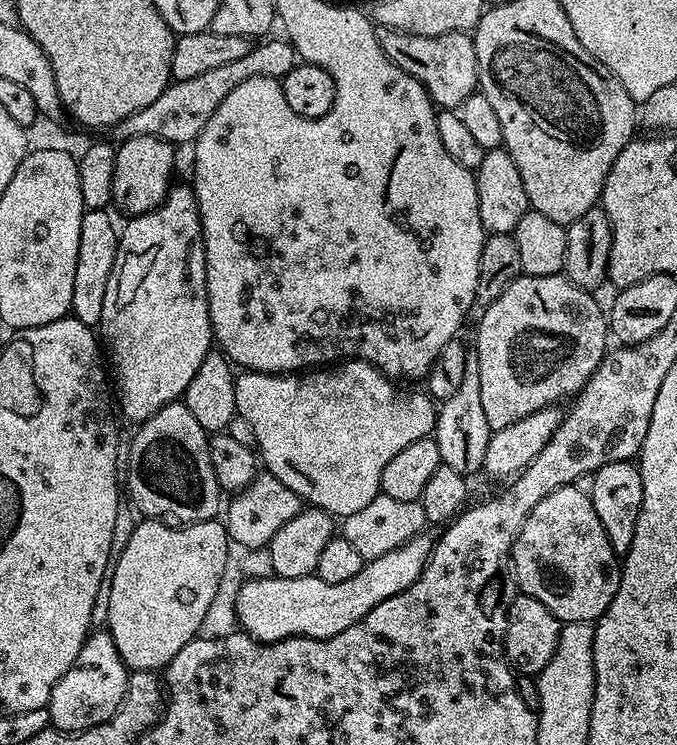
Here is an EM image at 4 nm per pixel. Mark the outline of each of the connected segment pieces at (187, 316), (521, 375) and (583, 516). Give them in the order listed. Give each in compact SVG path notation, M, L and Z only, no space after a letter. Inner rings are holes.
M173 183L172 187L168 189L168 196L157 208L141 216L131 217L127 222L129 224L125 228L123 225L122 231L119 233L120 241L114 258L114 270L110 270L110 282L106 282L106 303L102 306L102 318L98 325L98 332L106 345L107 355L108 352L112 355L112 368L116 371L114 392L115 395L116 392L120 395L119 411L121 408L128 420L143 422L152 417L158 410L162 410L162 406L179 401L183 397L186 386L190 386L190 378L194 378L194 374L198 374L198 366L202 366L202 358L206 358L206 354L213 351L214 337L210 322L210 310L208 309L208 295L206 294L206 254L204 253L204 241L200 234L198 202L192 192L191 183Z
M522 274L495 302L487 305L481 311L484 313L481 314L480 325L476 328L474 355L478 358L478 382L482 382L482 411L485 412L486 422L493 430L510 426L514 422L518 422L518 418L526 418L526 414L534 414L536 410L559 405L561 403L559 400L563 396L569 396L569 398L579 396L588 380L598 370L600 363L604 361L610 348L610 343L608 344L610 329L605 309L603 307L600 309L599 302L592 296L595 295L589 289L579 288L564 274L559 276L526 276Z
M580 486L554 490L546 494L546 498L542 498L534 510L530 510L522 530L512 543L510 563L517 589L525 596L538 598L538 602L542 602L542 606L546 606L546 610L550 610L550 614L554 614L564 624L599 620L610 602L614 602L614 594L618 594L621 557L610 546L610 538L606 530L602 530L598 514L594 514L591 495L585 489L583 492Z

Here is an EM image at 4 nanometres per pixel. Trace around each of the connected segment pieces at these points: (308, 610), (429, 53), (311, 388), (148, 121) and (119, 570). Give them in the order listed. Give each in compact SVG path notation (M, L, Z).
M422 531L402 546L389 550L388 553L373 560L365 560L364 568L358 570L358 574L354 574L354 578L350 578L346 582L322 582L322 578L318 578L314 574L302 578L282 578L275 574L269 574L245 579L243 581L245 584L236 592L236 616L240 619L239 627L262 644L273 644L279 640L288 640L292 636L305 636L315 640L334 638L338 634L342 634L342 630L350 630L350 626L354 626L362 618L366 618L366 614L370 614L370 610L374 610L374 606L386 602L386 598L394 598L394 594L402 594L402 590L406 590L410 586L414 586L414 582L418 582L432 553L434 536L430 532Z
M376 28L378 46L390 58L390 62L397 64L406 74L418 78L422 86L428 91L432 103L440 110L459 109L470 94L477 91L480 79L478 78L478 54L474 50L472 36L468 32L451 32L437 36L411 36L398 30Z
M349 358L337 363L335 366L324 366L319 370L308 370L303 374L241 371L236 376L234 402L236 403L236 415L241 416L246 422L250 422L250 430L254 430L255 447L258 449L258 456L263 467L272 472L274 478L278 478L278 482L290 486L290 490L294 490L294 494L298 494L305 505L320 508L333 518L343 518L350 514L358 514L358 510L362 510L362 506L374 502L374 498L381 495L382 470L386 470L386 465L389 464L390 458L394 458L394 454L406 450L406 446L410 446L410 442L418 442L422 438L432 436L435 433L438 408L432 397L424 390L407 392L404 388L407 387L401 386L393 377L384 375L376 365L368 364L364 360Z
M268 38L257 43L250 50L250 54L238 58L235 62L226 62L226 66L206 70L206 74L197 74L194 78L172 80L168 88L162 90L162 94L158 94L154 102L150 102L150 106L142 106L142 110L130 114L130 118L122 118L115 124L114 133L116 132L117 141L123 142L139 136L153 136L162 138L167 144L173 146L191 145L206 126L206 122L210 122L214 110L218 110L222 98L226 98L226 94L230 94L234 86L246 82L246 78L259 76L269 76L280 80L298 63L296 49L287 39L272 39Z
M144 518L135 525L133 534L130 535L130 542L127 542L122 558L114 568L110 577L110 583L106 588L106 600L108 596L108 624L106 630L114 638L114 646L118 648L118 654L122 662L132 672L156 672L168 667L169 662L182 650L182 646L189 644L191 640L197 639L201 635L200 627L204 624L204 619L208 616L208 611L212 608L212 603L216 600L216 595L220 592L220 583L224 580L224 571L228 568L228 548L230 541L228 529L219 519L200 520L196 524L184 524L183 526L173 526L160 518Z

